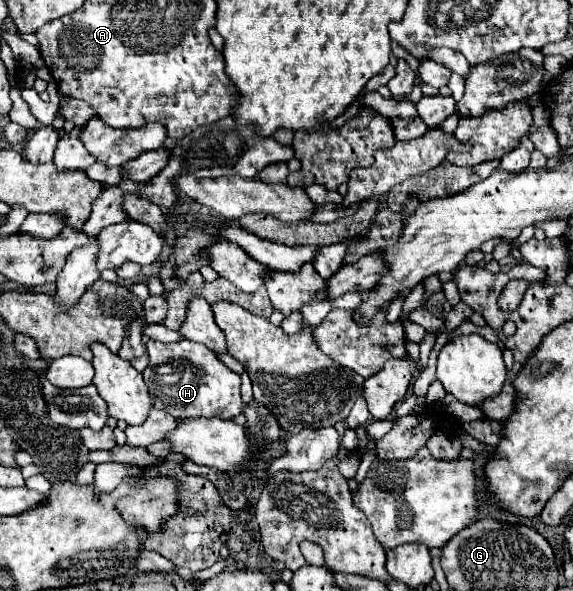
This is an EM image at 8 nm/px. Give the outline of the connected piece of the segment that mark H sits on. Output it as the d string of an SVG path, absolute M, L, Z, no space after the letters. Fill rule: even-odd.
M150 340L146 344L146 352L150 356L148 366L152 368L154 376L148 378L148 368L142 372L142 376L156 408L166 410L174 418L218 416L222 420L232 420L238 414L242 414L244 404L240 400L240 376L232 372L228 366L224 366L210 348L188 340L170 342L170 344ZM162 364L172 364L172 372L160 376L158 366Z

